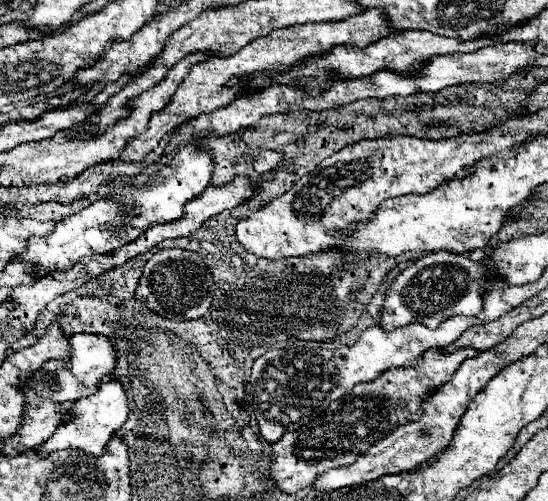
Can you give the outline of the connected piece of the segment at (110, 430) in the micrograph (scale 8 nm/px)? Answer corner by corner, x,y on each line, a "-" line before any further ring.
117,380
103,382
99,386
97,394
87,396
83,400
77,400
75,404
71,404
71,408
75,408
71,412
71,420
67,424
61,424
57,428
57,432
51,436
51,440
47,440
45,444
41,444
37,448
39,454
49,454
53,450
63,450
63,448
79,448
79,450
85,450
89,454
99,456
105,450
111,436
127,422
127,416
129,416
129,404
127,404
125,388

